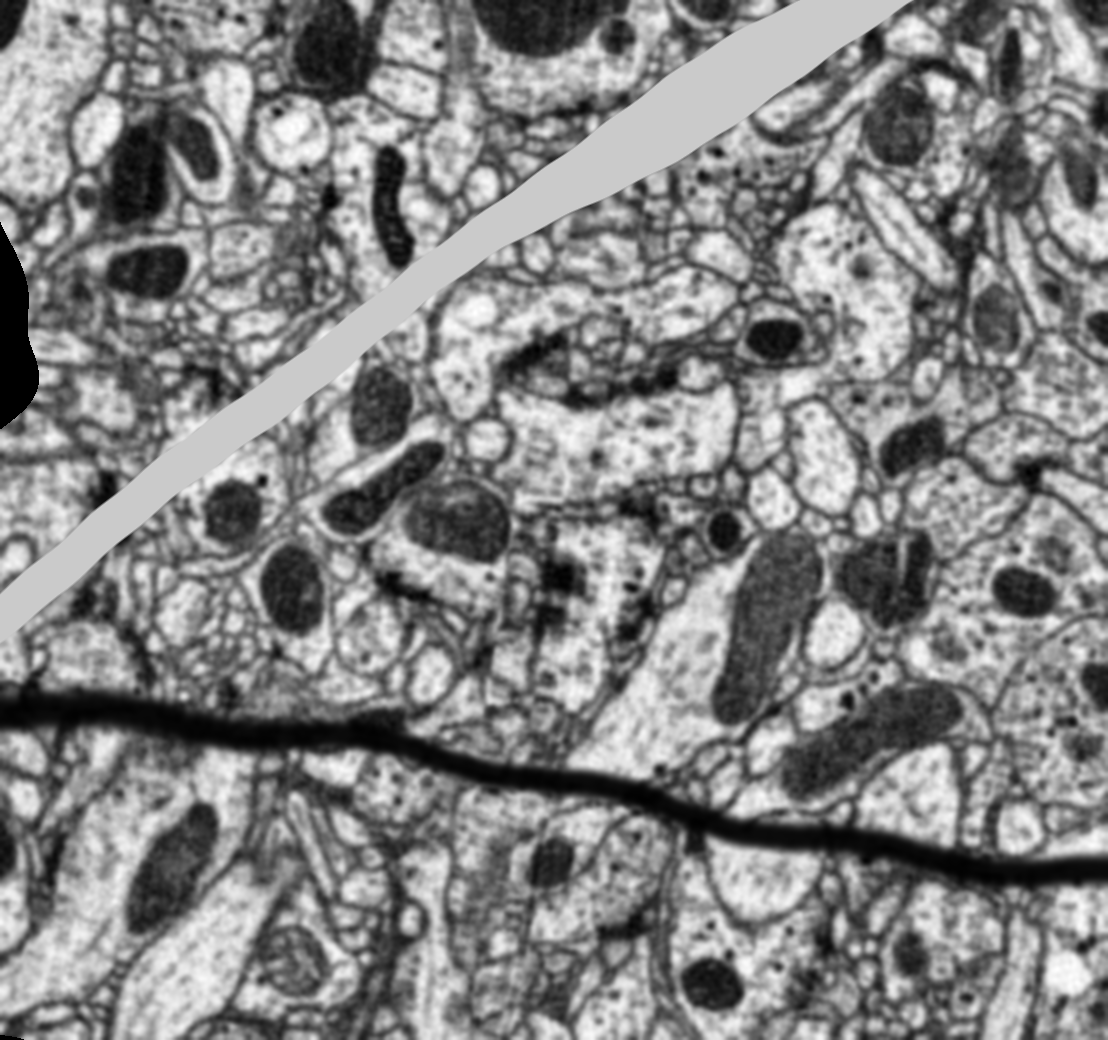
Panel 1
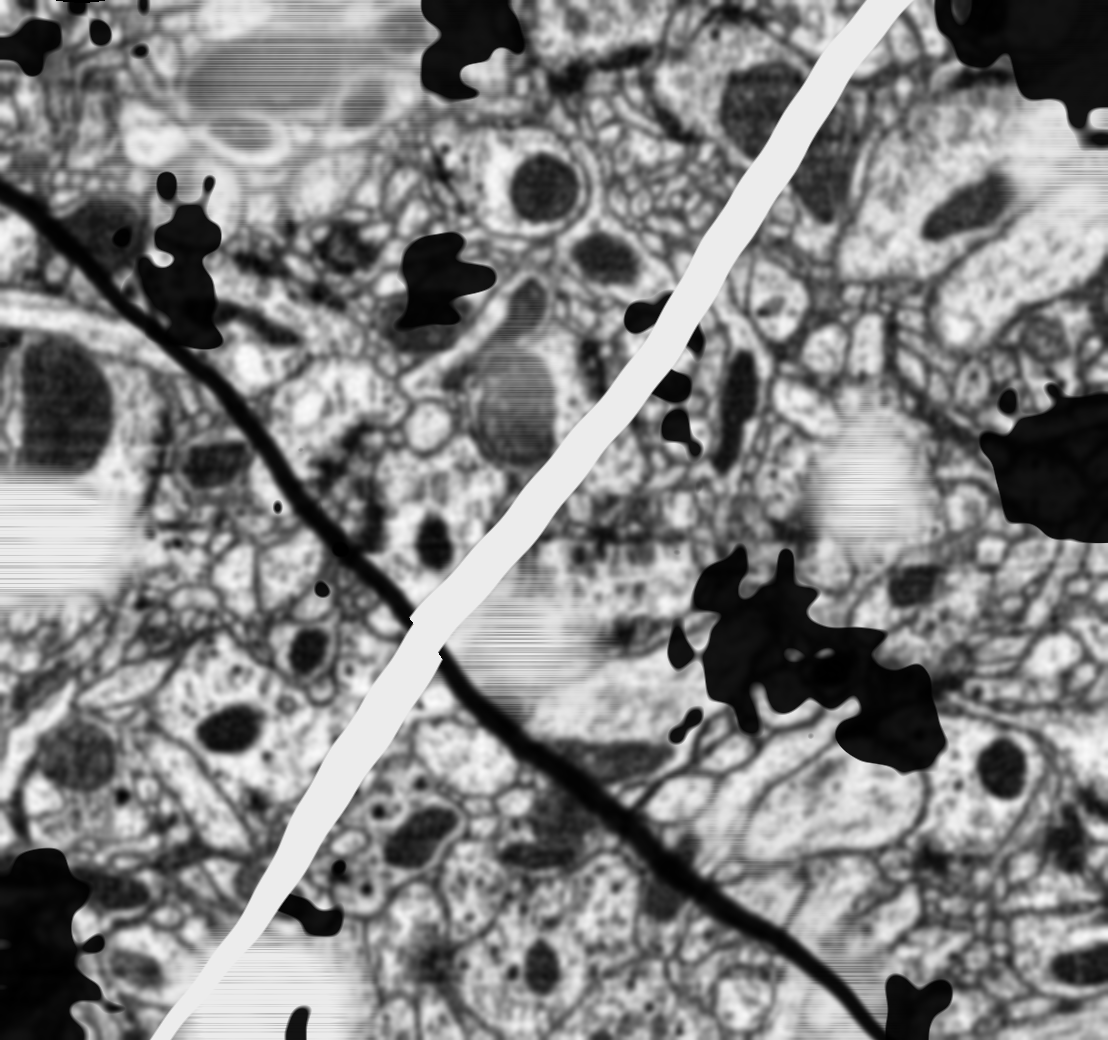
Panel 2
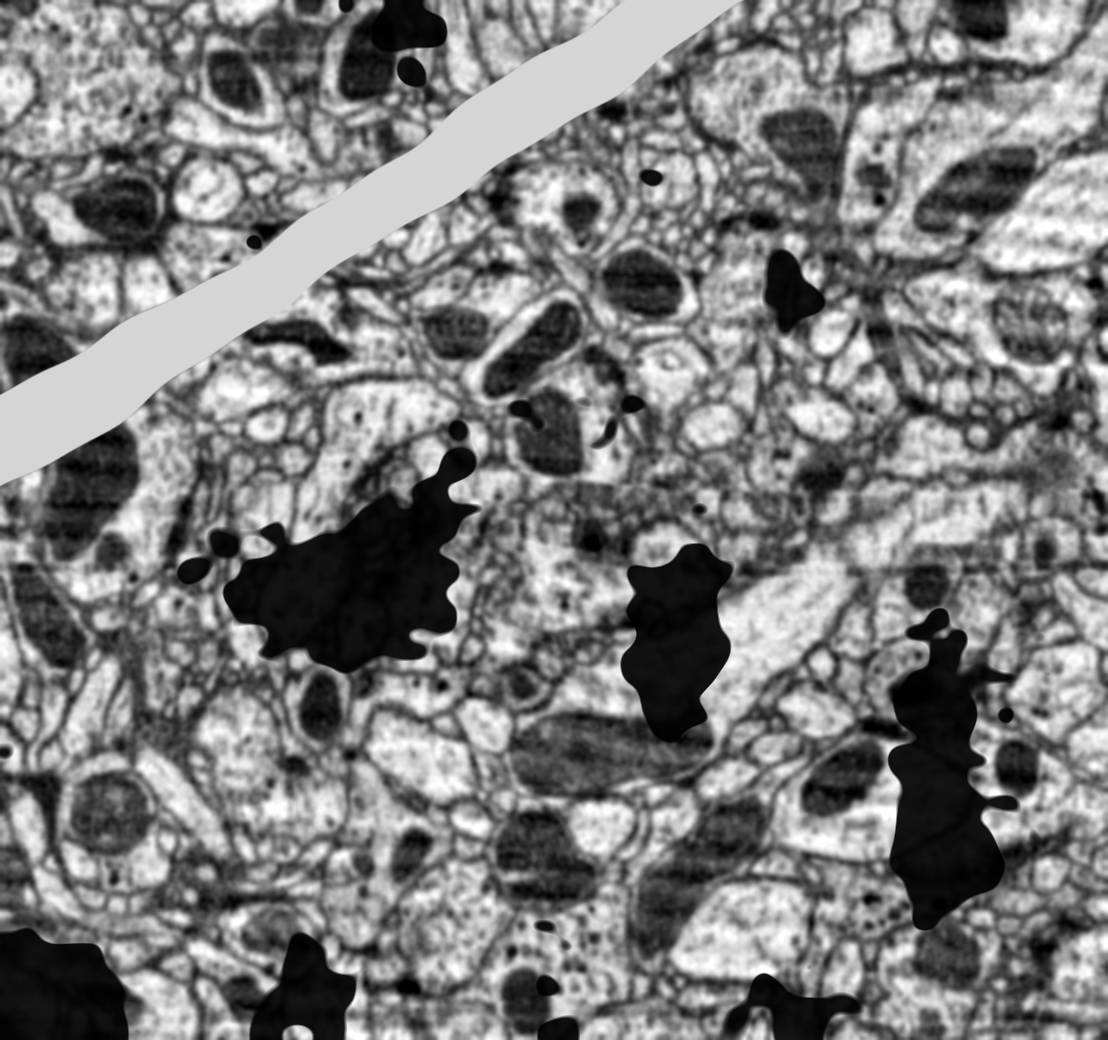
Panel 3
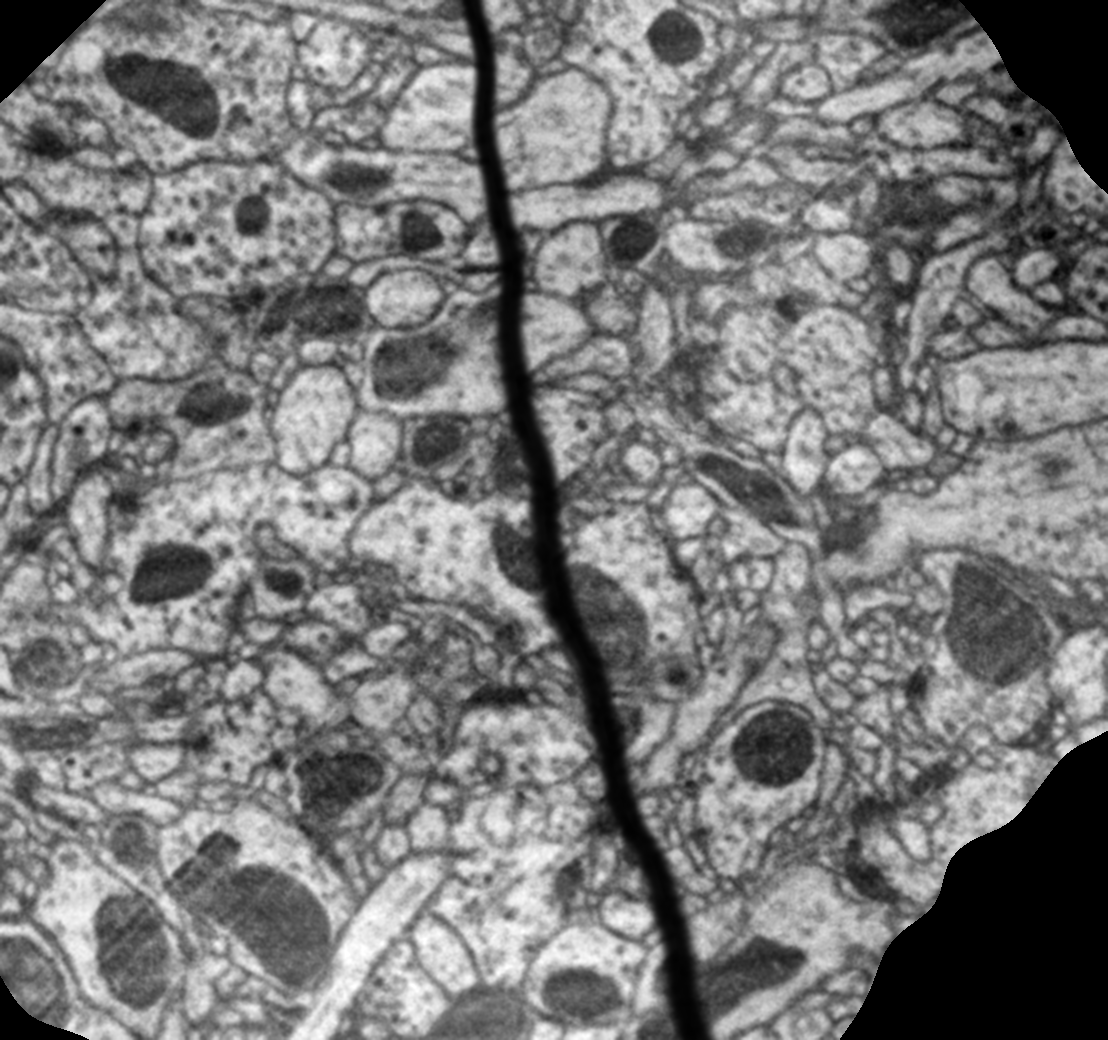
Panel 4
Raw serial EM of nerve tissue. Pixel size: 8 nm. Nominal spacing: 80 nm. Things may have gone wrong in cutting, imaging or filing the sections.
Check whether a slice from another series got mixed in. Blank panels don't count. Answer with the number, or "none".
none

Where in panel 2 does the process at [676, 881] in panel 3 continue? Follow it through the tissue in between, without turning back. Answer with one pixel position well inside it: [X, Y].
[688, 855]

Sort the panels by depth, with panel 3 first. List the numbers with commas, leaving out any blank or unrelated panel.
3, 1, 2, 4

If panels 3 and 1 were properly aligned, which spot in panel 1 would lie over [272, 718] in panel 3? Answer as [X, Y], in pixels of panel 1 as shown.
[797, 291]

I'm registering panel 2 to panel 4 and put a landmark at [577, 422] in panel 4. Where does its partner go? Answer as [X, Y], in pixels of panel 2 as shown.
[669, 580]

